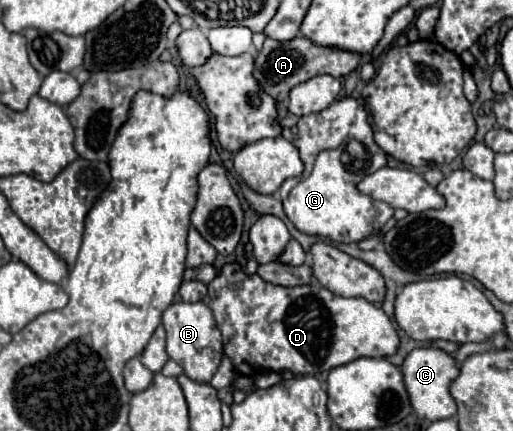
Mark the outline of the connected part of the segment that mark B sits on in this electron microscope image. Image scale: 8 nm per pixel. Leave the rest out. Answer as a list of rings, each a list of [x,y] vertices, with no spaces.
[[[173,303],[163,313],[163,327],[167,331],[167,355],[183,367],[183,373],[197,381],[209,383],[215,375],[221,355],[223,355],[223,339],[221,331],[215,325],[213,311],[205,303]]]

